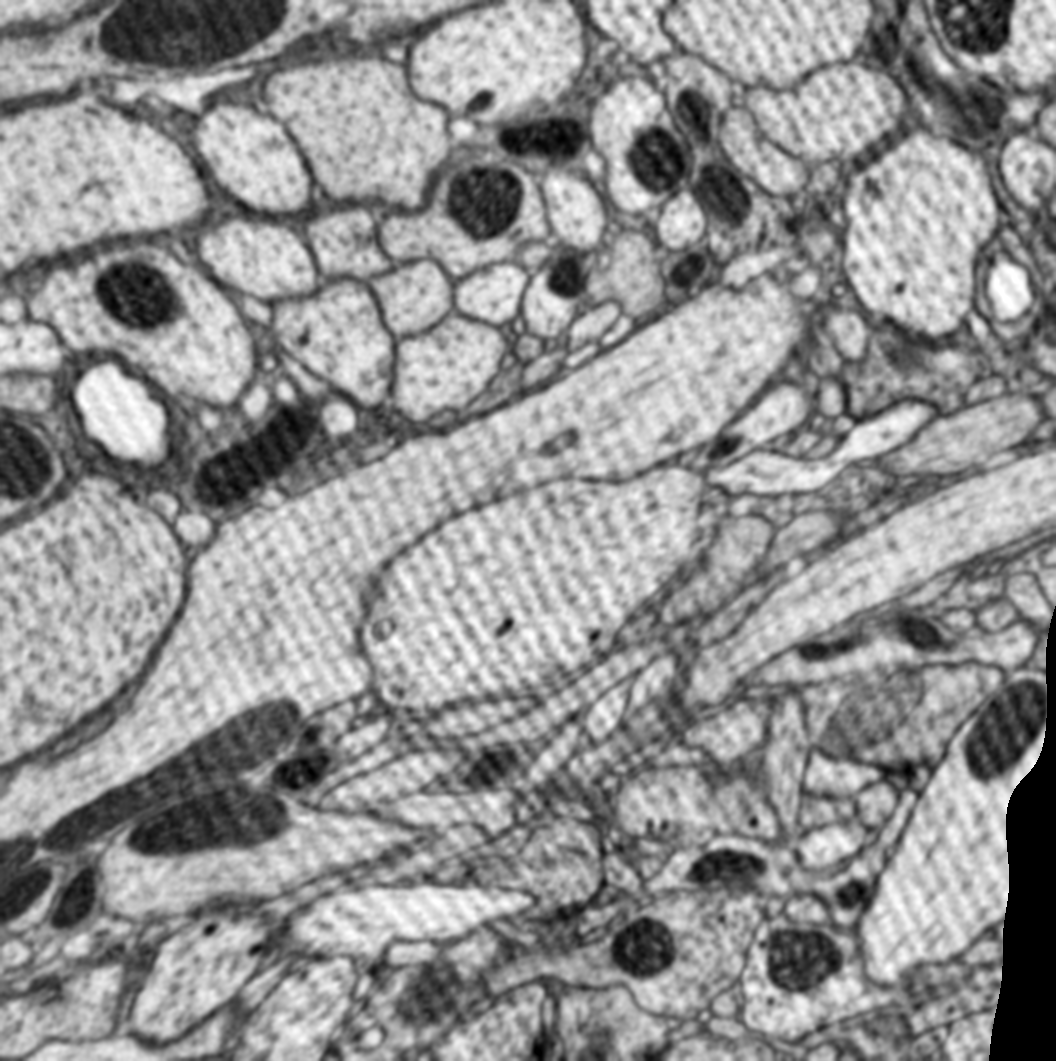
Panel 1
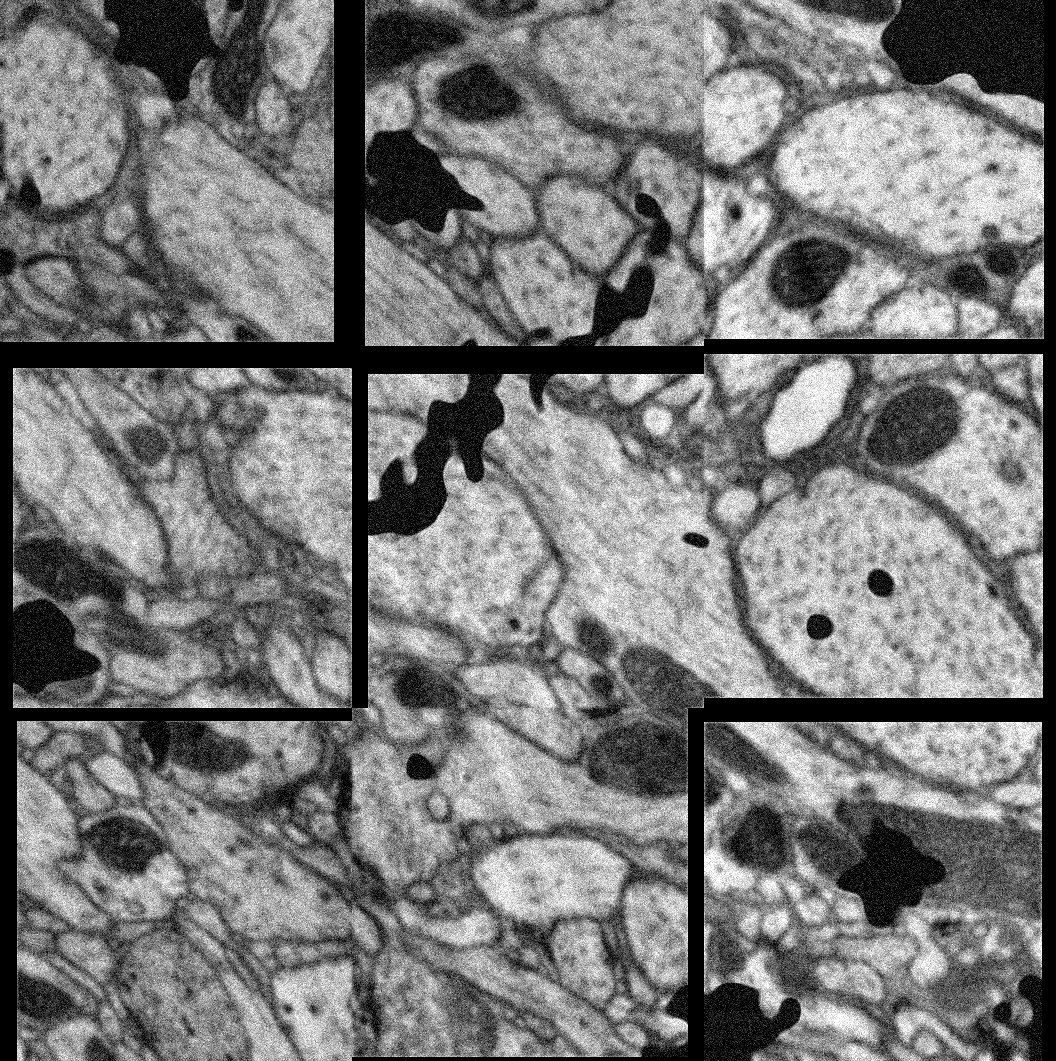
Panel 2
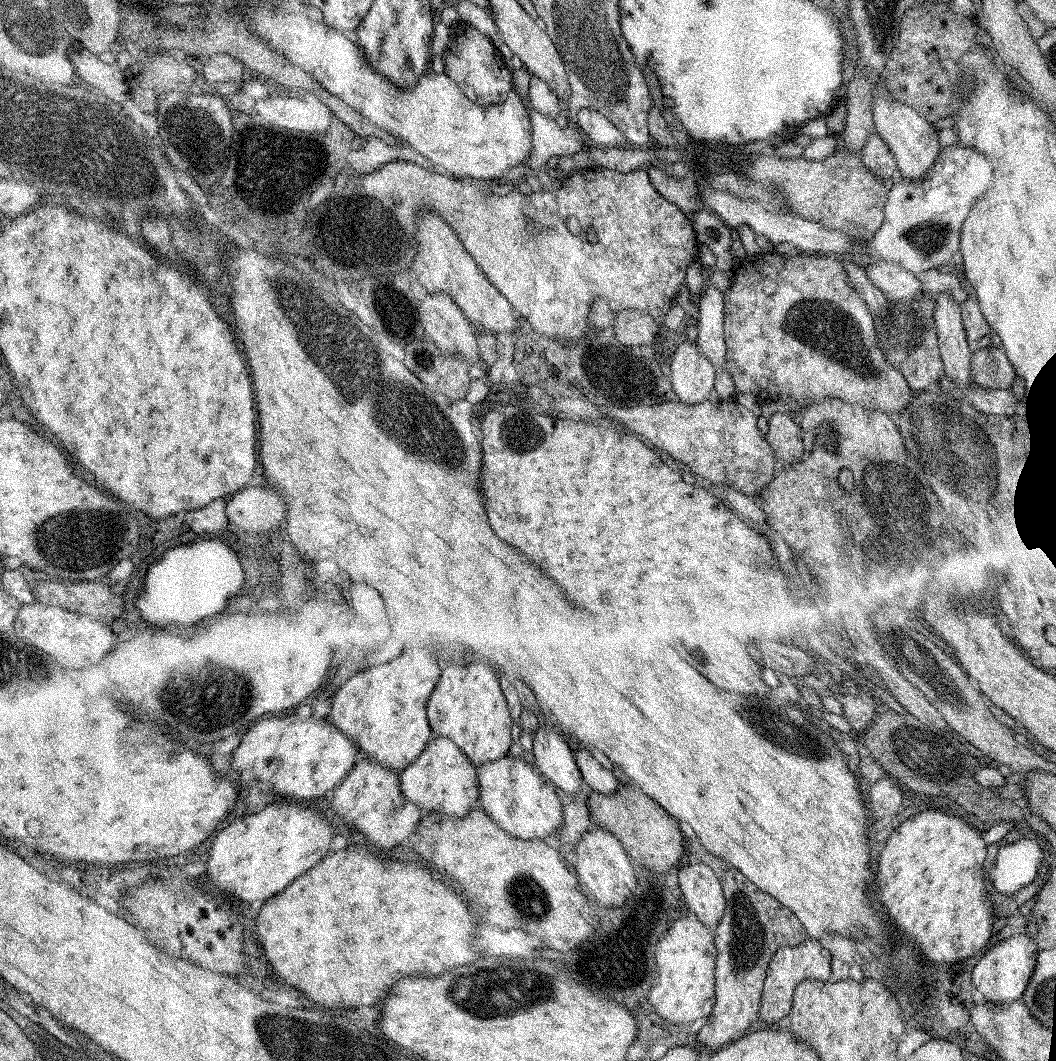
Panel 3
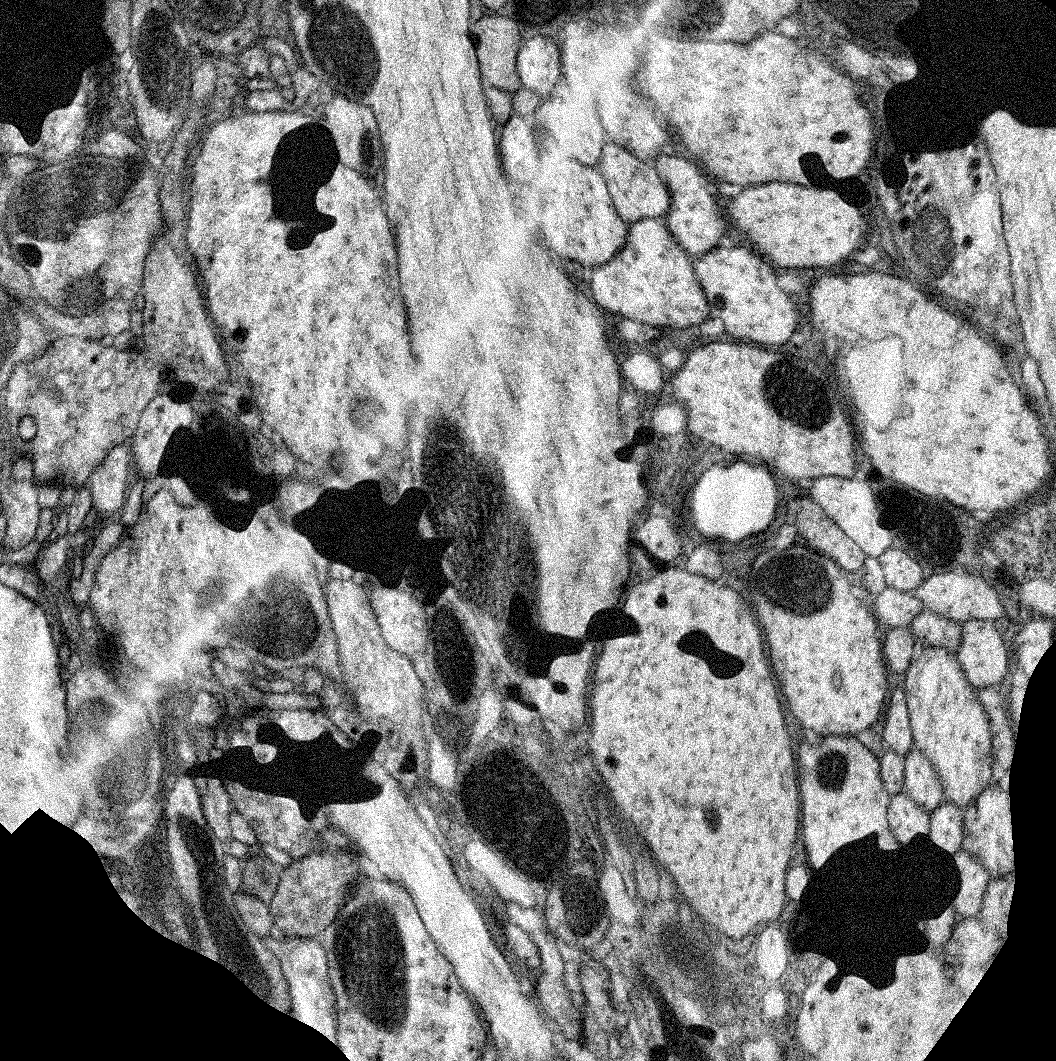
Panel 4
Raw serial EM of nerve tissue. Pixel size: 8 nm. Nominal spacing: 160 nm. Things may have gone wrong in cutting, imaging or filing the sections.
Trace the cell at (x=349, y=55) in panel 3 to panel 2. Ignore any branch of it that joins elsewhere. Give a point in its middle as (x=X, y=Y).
(x=536, y=882)

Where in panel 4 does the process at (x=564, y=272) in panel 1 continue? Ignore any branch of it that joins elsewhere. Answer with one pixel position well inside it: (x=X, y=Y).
(x=517, y=147)

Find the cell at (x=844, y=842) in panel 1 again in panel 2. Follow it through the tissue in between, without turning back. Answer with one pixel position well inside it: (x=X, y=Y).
(x=118, y=777)

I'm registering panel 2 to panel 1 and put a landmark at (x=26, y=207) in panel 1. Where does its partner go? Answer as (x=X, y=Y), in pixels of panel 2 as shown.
(x=940, y=180)

